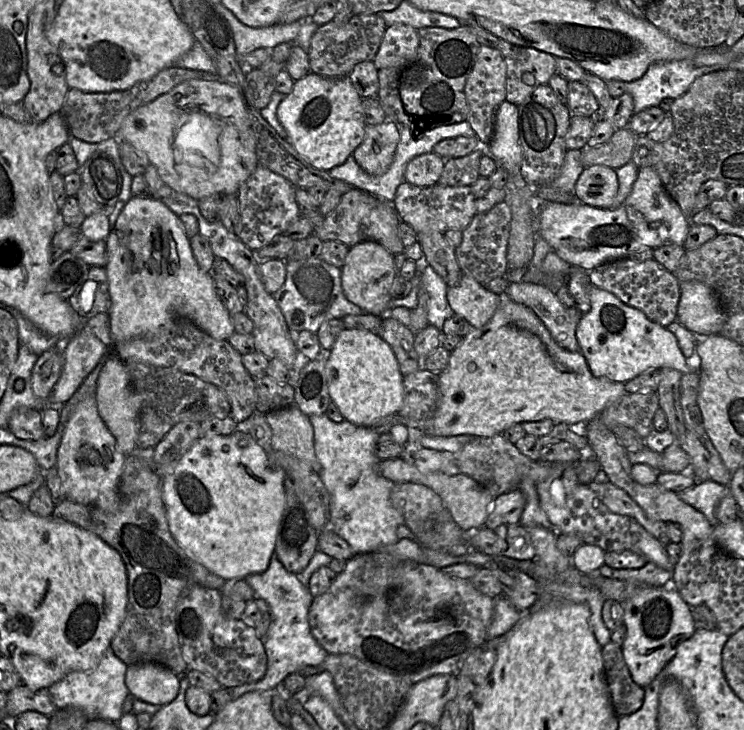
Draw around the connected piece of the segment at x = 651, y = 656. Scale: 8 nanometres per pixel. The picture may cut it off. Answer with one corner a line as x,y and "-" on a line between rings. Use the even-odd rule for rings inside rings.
599,572
589,575
591,582
601,589
606,599
612,598
622,604
626,626
623,657
633,681
645,688
674,657
678,644
696,631
691,607
672,585
636,589
634,585
628,585
629,582
606,578
-
629,593
635,594
629,597

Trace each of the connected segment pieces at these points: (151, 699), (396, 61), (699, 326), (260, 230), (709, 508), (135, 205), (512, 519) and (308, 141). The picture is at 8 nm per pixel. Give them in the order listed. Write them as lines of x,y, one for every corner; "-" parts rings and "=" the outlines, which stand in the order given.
153,662
130,665
125,685
133,697
153,705
170,703
179,690
179,677
169,668
=
406,24
387,27
373,60
378,69
399,67
413,60
419,47
417,29
=
693,280
680,283
677,321
695,335
720,334
726,314
713,290
=
258,165
237,192
240,211
240,240
251,250
266,246
276,236
282,235
301,214
296,202
296,188
281,175
=
709,479
697,481
693,487
677,493
677,496
683,502
701,512
714,527
719,523
715,515
715,507
727,493
727,486
=
148,195
133,196
124,206
119,217
117,218
114,227
111,229
105,241
107,246
108,261
104,268
107,273
109,295
111,299
111,306
107,314
110,319
110,333
113,341
111,347
112,354
114,353
114,344
118,342
124,342
136,337
154,335
175,318
183,318
193,322
201,330
217,340
228,340
229,337
235,332
235,328
231,319
232,315
229,313
216,292
212,274
204,272
200,269
192,252
190,240
185,233
179,216
171,211
164,203
=
519,488
497,496
484,527
494,530
502,524
518,524
525,506
526,498
=
308,73
295,81
291,92
285,95
278,106
277,117
287,132
287,140
296,151
316,169
330,171
345,163
365,138
367,125
363,116
362,100
348,76
324,77

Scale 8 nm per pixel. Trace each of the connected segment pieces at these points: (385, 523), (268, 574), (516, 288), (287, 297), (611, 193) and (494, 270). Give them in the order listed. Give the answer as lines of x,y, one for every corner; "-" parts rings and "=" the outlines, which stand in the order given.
326,413
310,416
310,421
314,430
315,456
321,465
319,477
329,496
330,517
325,530
330,530
344,539
355,554
376,552
384,546
396,544
399,541
397,528
404,524
404,520
390,501
390,493
395,483
383,477
378,470
381,460
375,451
380,434
346,420
335,423
=
275,551
266,571
251,574
246,578
235,578
235,580
246,580
253,589
255,597
268,603
273,619
266,639
262,640
267,655
265,675
256,682
235,687
224,687
228,689
232,700
247,692
274,690
289,674
299,672
306,666
322,665
328,653
313,637
308,622
308,612
314,597
296,574
285,569
=
509,282
506,294
512,301
531,308
560,347
580,351
576,329
584,314
579,310
563,305
545,286
530,282
=
320,258
284,262
286,263
286,280
273,296
293,334
296,335
303,330
317,333
324,321
342,319
347,315
367,314
345,297
341,285
341,269
=
602,165
588,166
576,181
575,198
592,207
611,209
618,187
615,169
=
503,201
492,209
474,216
470,225
463,231
463,240
455,249
455,254
463,275
469,275
481,284
499,277
505,277
509,271
507,250
510,237
512,213
509,205

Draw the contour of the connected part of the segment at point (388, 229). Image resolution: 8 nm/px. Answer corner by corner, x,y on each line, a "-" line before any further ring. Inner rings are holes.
352,187
342,196
336,209
315,227
314,235
323,242
339,241
349,248
363,241
373,240
383,245
391,254
398,255
405,250
398,233
401,222
393,201
384,201
367,191

